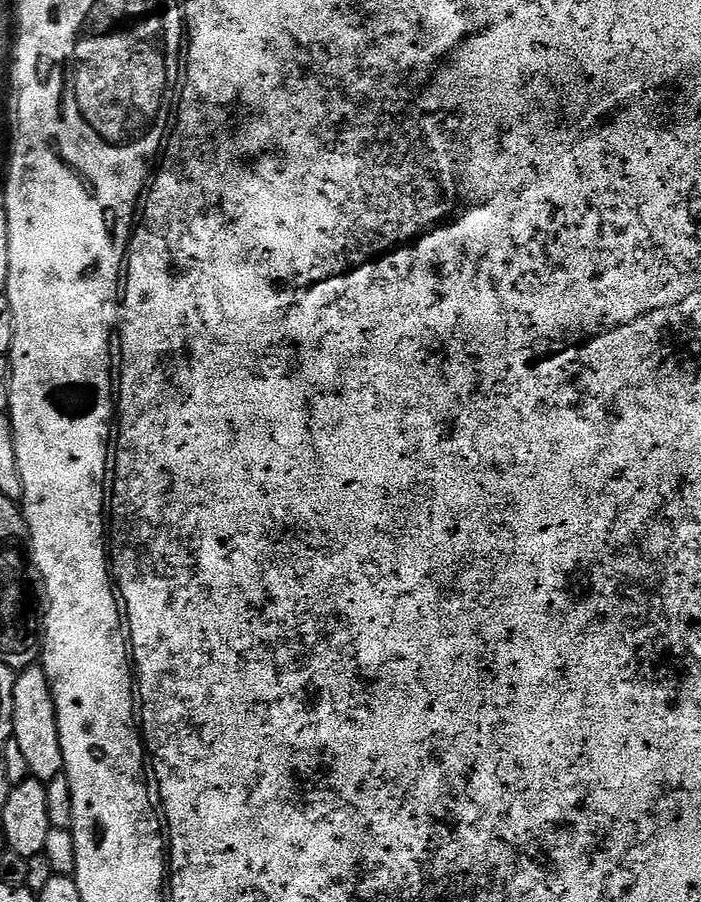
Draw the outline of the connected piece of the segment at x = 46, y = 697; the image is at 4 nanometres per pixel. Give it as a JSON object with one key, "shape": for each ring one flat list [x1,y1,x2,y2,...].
{"shape":[[43,667,25,668,16,676,12,699,12,734,26,758,31,779,41,782,52,780,64,771,64,746,58,734,56,707]]}

